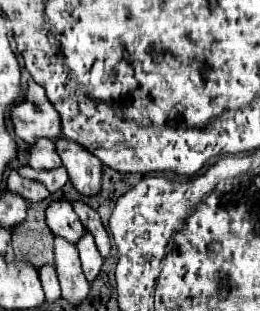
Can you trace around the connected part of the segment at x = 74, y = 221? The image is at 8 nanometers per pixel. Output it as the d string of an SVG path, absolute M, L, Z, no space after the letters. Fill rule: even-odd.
M64 198L50 202L50 206L46 208L46 222L56 236L62 236L72 244L76 244L84 232L84 226L78 220L78 214L74 212L72 204Z

